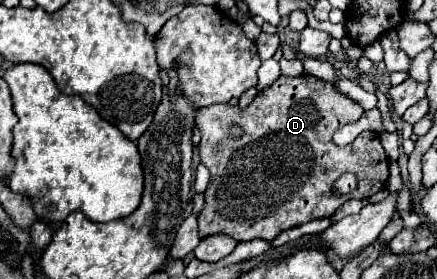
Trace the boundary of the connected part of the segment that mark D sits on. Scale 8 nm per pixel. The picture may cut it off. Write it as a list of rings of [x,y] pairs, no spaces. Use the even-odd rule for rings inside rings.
[[[305,74],[297,78],[279,76],[279,80],[275,80],[275,84],[267,90],[259,92],[245,110],[229,104],[213,104],[197,110],[197,126],[201,130],[199,154],[201,162],[211,170],[211,180],[205,190],[205,206],[199,216],[199,236],[205,238],[211,234],[227,234],[237,242],[255,238],[271,242],[283,230],[301,226],[317,218],[333,216],[333,212],[351,198],[367,200],[369,196],[381,192],[389,178],[389,158],[381,146],[379,134],[361,132],[347,146],[337,146],[333,142],[335,130],[349,122],[357,122],[363,112],[365,110],[355,100],[337,92],[331,82]],[[233,122],[239,124],[245,132],[239,140],[231,140],[227,132],[229,124]],[[343,172],[353,172],[359,178],[359,184],[351,194],[335,196],[333,182]]]

